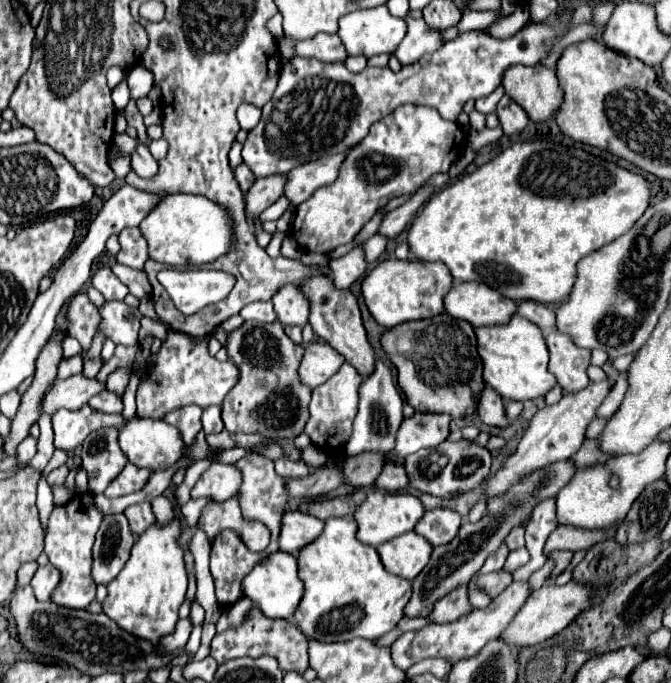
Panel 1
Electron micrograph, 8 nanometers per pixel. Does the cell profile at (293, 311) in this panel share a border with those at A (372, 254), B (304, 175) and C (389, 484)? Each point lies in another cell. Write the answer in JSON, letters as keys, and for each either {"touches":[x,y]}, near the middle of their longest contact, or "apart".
{"A":"apart","B":"apart","C":"apart"}

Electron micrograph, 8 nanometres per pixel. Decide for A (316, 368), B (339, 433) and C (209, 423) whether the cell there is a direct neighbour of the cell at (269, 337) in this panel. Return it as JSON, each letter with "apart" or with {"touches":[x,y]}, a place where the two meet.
{"A":{"touches":[298,370]},"B":{"touches":[308,409]},"C":{"touches":[221,417]}}

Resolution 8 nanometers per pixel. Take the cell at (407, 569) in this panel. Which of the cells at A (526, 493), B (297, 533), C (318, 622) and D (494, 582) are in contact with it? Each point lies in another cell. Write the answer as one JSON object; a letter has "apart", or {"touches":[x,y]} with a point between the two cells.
{"A":{"touches":[425,565]},"B":"apart","C":{"touches":[387,570]},"D":"apart"}

